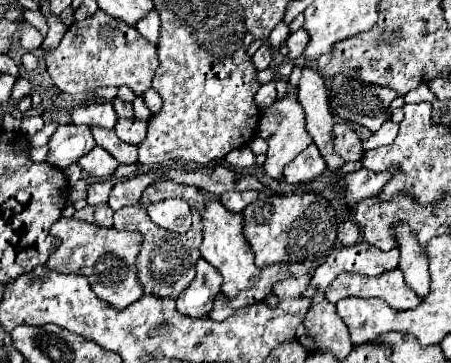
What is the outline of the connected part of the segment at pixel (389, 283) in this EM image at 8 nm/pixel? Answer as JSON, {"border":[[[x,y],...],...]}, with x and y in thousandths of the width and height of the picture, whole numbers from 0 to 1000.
{"border":[[[874,738],[843,760],[794,760],[780,749],[754,755],[741,782],[727,793],[723,821],[745,837],[758,821],[789,815],[789,821],[847,821],[878,854],[909,854],[922,848],[936,826],[931,815],[909,799],[896,777],[896,755]]]}

